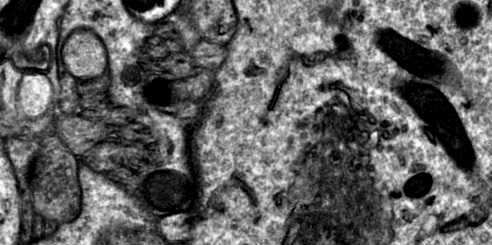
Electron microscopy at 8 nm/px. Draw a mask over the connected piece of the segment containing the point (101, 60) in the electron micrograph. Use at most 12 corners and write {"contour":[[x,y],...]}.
{"contour":[[90,29],[62,48],[67,71],[92,79],[107,71],[107,51]]}

